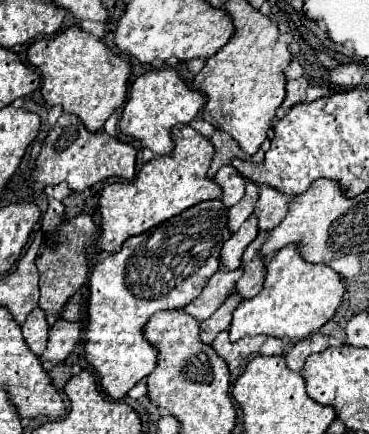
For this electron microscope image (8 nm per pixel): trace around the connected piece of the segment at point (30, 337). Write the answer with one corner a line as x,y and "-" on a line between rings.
34,309
34,313
30,313
30,317
26,317
26,321
20,327
22,327
22,337
26,345
34,355
40,357
42,349
46,349
46,333
48,333
44,313
40,309

